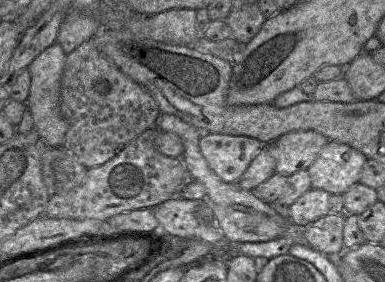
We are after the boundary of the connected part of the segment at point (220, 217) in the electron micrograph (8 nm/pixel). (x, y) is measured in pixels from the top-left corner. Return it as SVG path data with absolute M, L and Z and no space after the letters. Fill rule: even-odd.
M160 113L155 127L161 132L172 132L180 137L184 147L180 159L190 179L205 186L206 201L213 211L215 224L222 231L224 240L229 242L267 242L285 236L293 239L294 243L306 244L301 227L287 220L274 206L256 198L252 191L243 190L237 183L222 181L209 168L199 149L199 139L201 137L199 129L172 114L166 113Z

